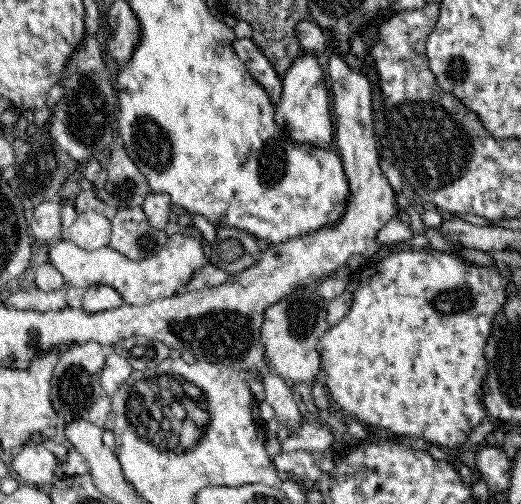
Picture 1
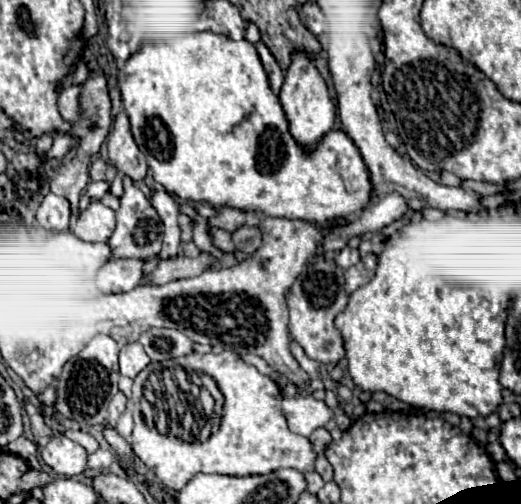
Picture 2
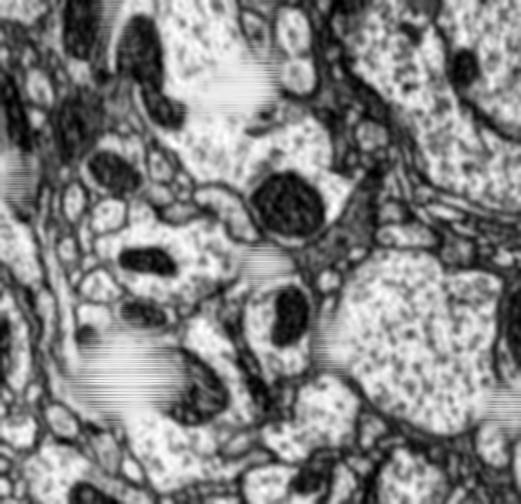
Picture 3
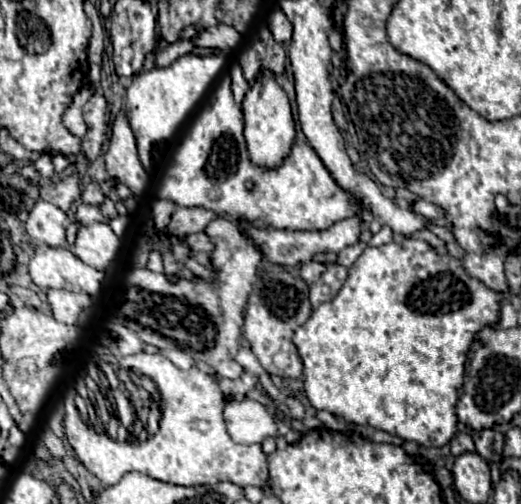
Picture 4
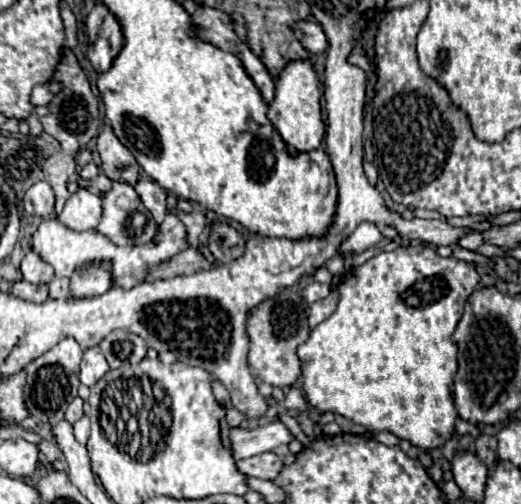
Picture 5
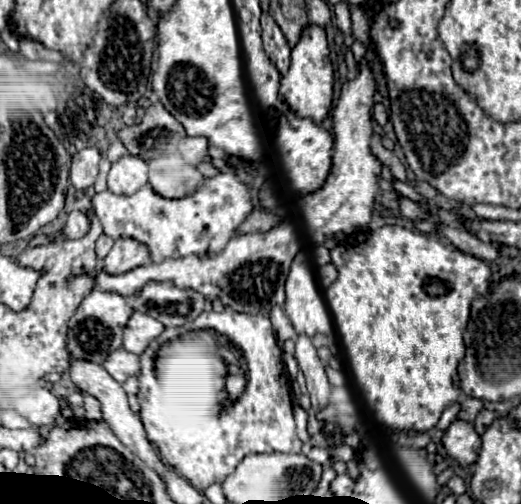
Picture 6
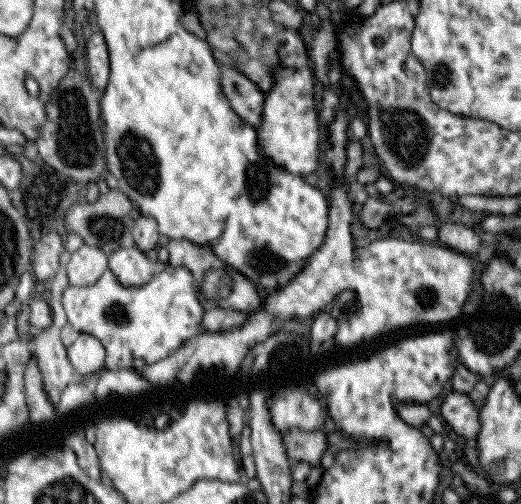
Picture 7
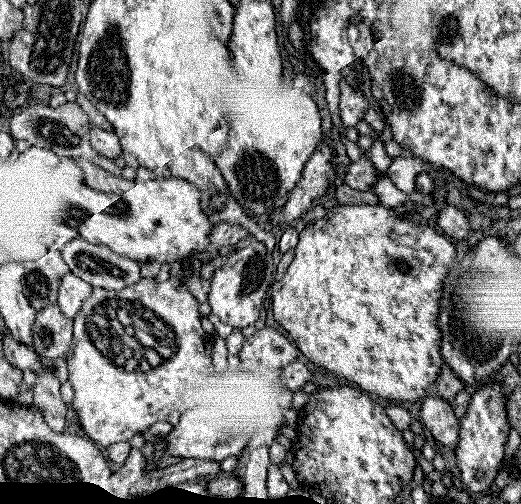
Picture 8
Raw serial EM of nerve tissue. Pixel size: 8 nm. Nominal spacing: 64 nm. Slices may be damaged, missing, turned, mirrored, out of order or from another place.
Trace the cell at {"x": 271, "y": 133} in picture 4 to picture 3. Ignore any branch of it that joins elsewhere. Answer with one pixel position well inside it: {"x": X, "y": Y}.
{"x": 294, "y": 68}

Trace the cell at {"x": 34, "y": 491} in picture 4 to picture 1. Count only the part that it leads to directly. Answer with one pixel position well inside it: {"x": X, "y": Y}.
{"x": 27, "y": 501}

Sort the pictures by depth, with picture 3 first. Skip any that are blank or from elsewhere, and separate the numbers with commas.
3, 8, 7, 6, 1, 5, 2, 4

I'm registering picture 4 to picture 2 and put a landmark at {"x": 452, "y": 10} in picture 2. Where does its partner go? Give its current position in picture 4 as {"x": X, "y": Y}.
{"x": 424, "y": 30}

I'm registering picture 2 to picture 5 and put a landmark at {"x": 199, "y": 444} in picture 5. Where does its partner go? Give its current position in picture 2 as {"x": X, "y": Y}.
{"x": 258, "y": 416}

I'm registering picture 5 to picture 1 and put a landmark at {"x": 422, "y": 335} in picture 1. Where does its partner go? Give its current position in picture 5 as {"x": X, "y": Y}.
{"x": 395, "y": 330}

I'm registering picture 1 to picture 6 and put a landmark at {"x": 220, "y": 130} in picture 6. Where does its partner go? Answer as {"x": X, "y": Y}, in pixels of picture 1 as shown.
{"x": 178, "y": 184}

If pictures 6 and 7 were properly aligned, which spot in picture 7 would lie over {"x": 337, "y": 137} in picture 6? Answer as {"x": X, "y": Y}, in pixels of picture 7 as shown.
{"x": 328, "y": 194}

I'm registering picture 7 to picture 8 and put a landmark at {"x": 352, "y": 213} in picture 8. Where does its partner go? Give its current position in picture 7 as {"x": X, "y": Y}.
{"x": 368, "y": 254}

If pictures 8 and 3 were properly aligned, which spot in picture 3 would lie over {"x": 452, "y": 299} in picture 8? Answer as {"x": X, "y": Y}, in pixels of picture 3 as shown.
{"x": 509, "y": 321}

